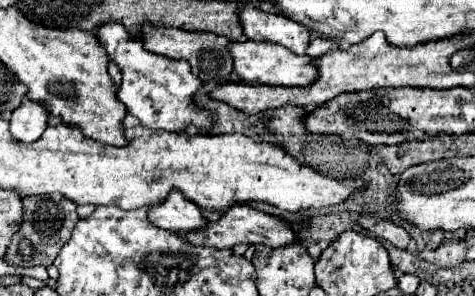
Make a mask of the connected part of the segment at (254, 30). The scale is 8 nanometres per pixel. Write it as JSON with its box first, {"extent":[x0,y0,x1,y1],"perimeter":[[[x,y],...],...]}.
{"extent":[238,4,310,54],"perimeter":[[[252,4],[242,6],[238,10],[238,16],[240,16],[240,26],[244,30],[244,36],[248,40],[276,42],[286,46],[294,54],[306,52],[306,46],[310,42],[310,32],[298,22],[280,14],[268,14]]]}

